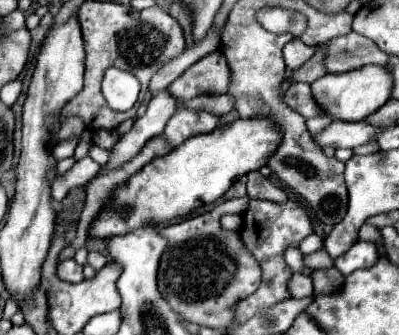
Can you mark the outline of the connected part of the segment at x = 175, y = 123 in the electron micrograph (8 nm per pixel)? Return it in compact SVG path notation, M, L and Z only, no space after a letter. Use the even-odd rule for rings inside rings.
M178 109L168 121L168 125L164 129L164 137L172 143L172 147L178 147L188 137L214 131L218 127L218 123L220 123L220 117L216 117L214 113L194 111L194 109Z

